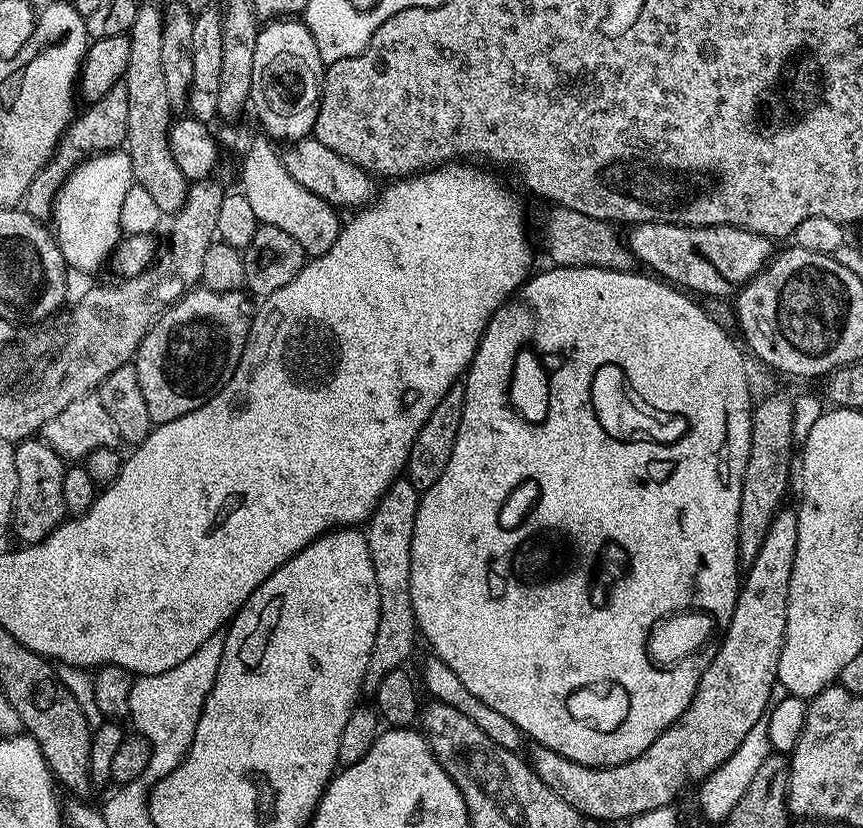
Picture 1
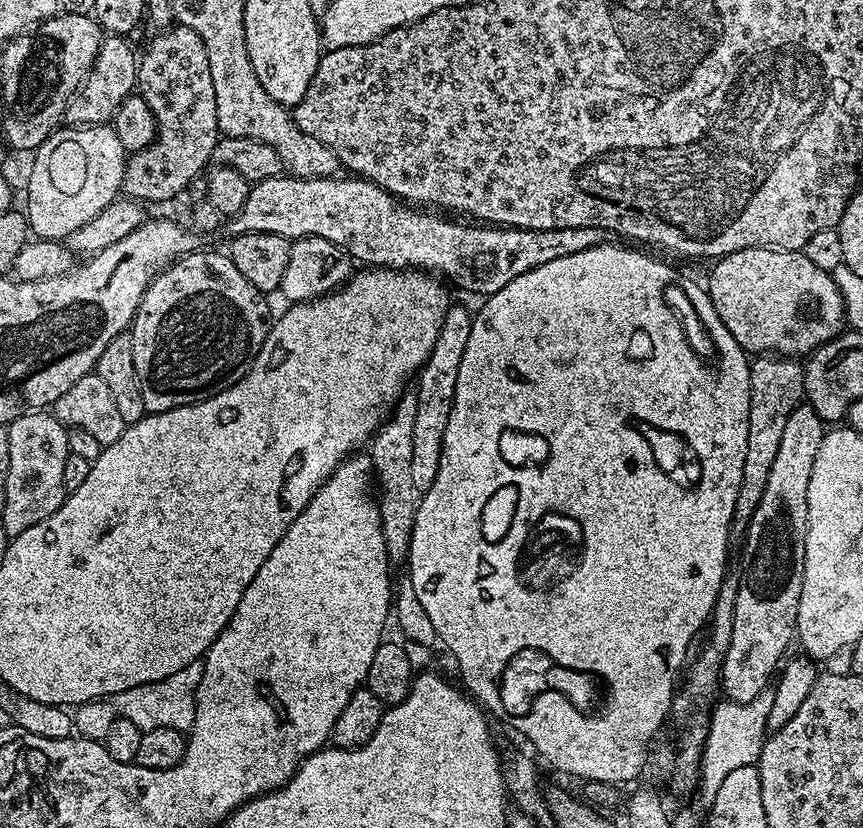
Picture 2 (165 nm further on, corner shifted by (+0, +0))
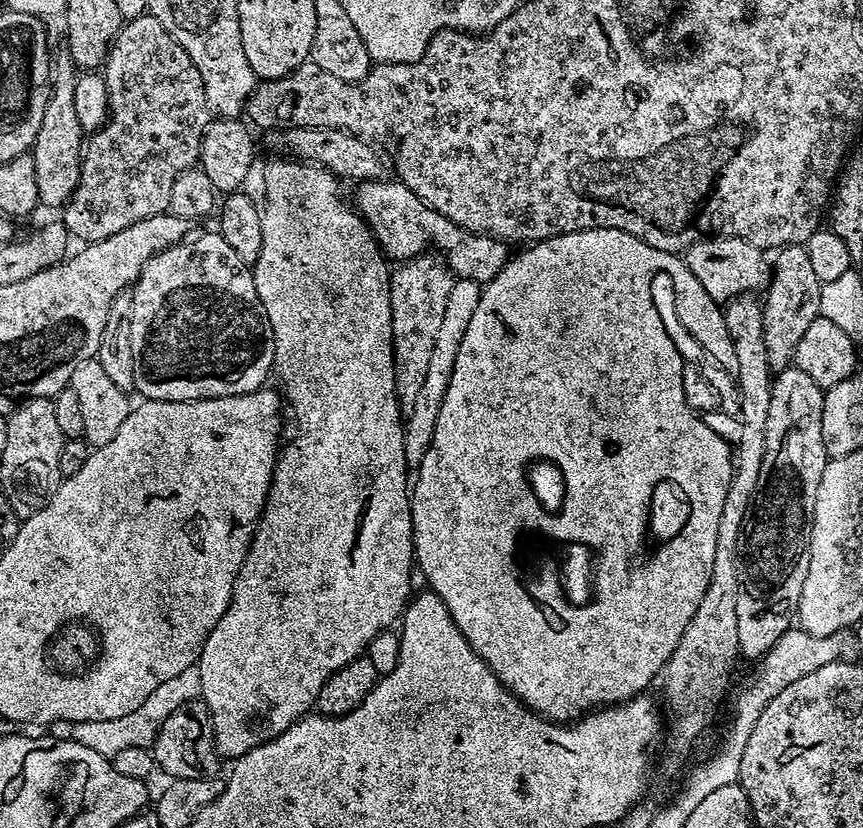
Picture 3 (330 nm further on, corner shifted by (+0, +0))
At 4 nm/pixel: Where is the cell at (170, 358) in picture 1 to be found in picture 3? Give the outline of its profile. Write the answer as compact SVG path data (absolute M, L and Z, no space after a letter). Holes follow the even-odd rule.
M212 230L197 240L185 239L172 248L156 253L146 262L136 280L132 292L134 314L130 317L130 347L134 354L135 391L145 400L169 400L170 402L186 402L187 400L213 400L214 398L230 398L256 392L269 383L276 363L276 347L274 346L274 330L270 330L270 318L258 298L256 283L252 277L252 268L234 254L230 245L222 239L219 231Z

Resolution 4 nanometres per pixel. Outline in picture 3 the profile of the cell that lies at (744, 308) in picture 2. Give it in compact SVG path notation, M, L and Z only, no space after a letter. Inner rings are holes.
M733 236L701 238L683 253L684 264L702 282L702 290L718 302L727 302L745 294L756 294L767 289L770 279L769 261L764 261L765 253L750 242Z

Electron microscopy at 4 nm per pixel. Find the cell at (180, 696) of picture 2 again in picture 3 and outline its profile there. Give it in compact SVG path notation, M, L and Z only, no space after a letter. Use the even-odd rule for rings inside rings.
M193 666L182 670L175 678L169 678L162 682L138 710L130 710L130 714L122 714L122 718L110 718L106 722L82 722L75 725L72 739L90 746L90 750L98 750L98 754L112 757L118 754L118 750L126 750L126 746L138 746L139 748L151 749L158 730L162 730L162 722L174 714L174 710L191 705L200 695L202 678L199 667Z

